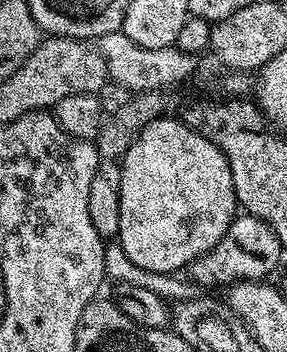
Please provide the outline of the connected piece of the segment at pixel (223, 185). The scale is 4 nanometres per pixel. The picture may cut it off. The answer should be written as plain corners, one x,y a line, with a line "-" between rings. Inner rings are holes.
165,116
146,124
120,162
122,220
118,245
134,264
138,264
138,268
146,268
157,276
183,271
198,256
209,254
238,214
234,180
226,156
222,156
210,140
202,137
187,122
176,118

